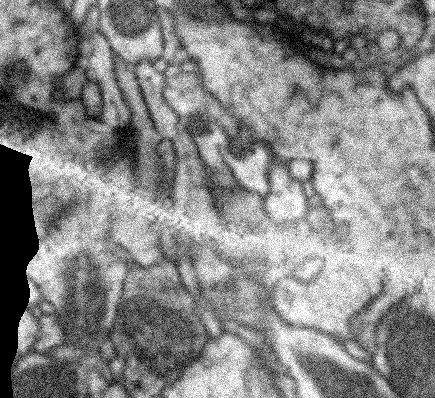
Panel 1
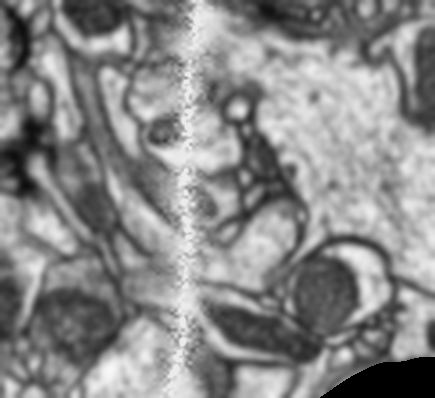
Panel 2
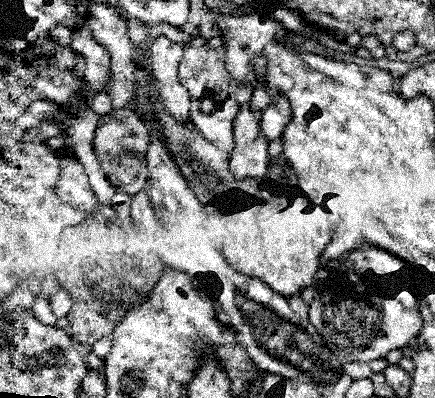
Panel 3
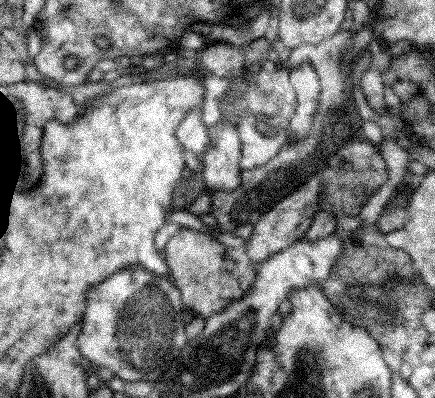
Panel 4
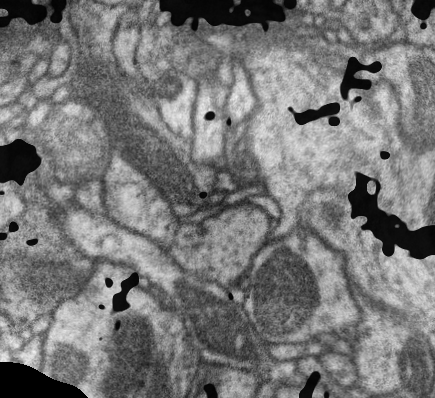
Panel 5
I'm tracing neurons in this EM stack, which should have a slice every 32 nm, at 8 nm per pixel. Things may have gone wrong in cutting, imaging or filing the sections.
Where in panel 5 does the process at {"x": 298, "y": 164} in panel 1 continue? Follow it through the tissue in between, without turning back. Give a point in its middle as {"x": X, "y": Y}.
{"x": 241, "y": 103}

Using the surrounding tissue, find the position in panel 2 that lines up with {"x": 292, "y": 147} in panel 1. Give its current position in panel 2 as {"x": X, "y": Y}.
{"x": 272, "y": 97}

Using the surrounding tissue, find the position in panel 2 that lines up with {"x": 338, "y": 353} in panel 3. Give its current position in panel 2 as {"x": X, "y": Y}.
{"x": 315, "y": 330}

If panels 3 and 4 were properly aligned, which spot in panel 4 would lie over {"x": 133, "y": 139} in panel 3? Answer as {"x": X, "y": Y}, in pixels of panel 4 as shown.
{"x": 341, "y": 166}

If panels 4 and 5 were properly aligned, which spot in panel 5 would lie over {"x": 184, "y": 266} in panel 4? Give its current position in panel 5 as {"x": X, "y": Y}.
{"x": 249, "y": 235}

